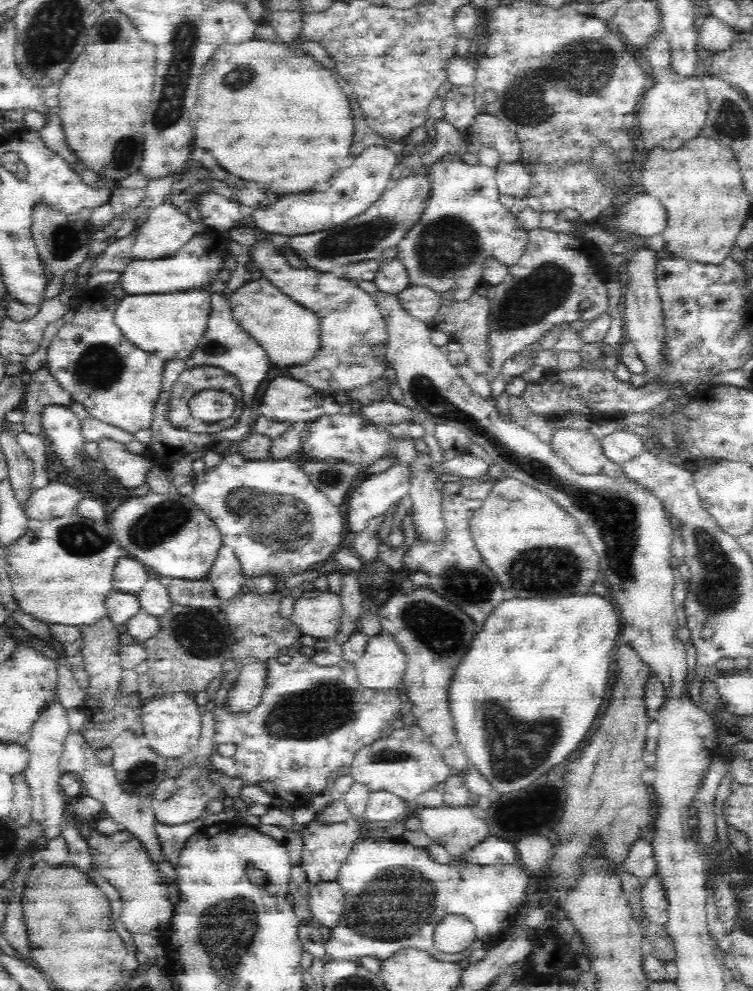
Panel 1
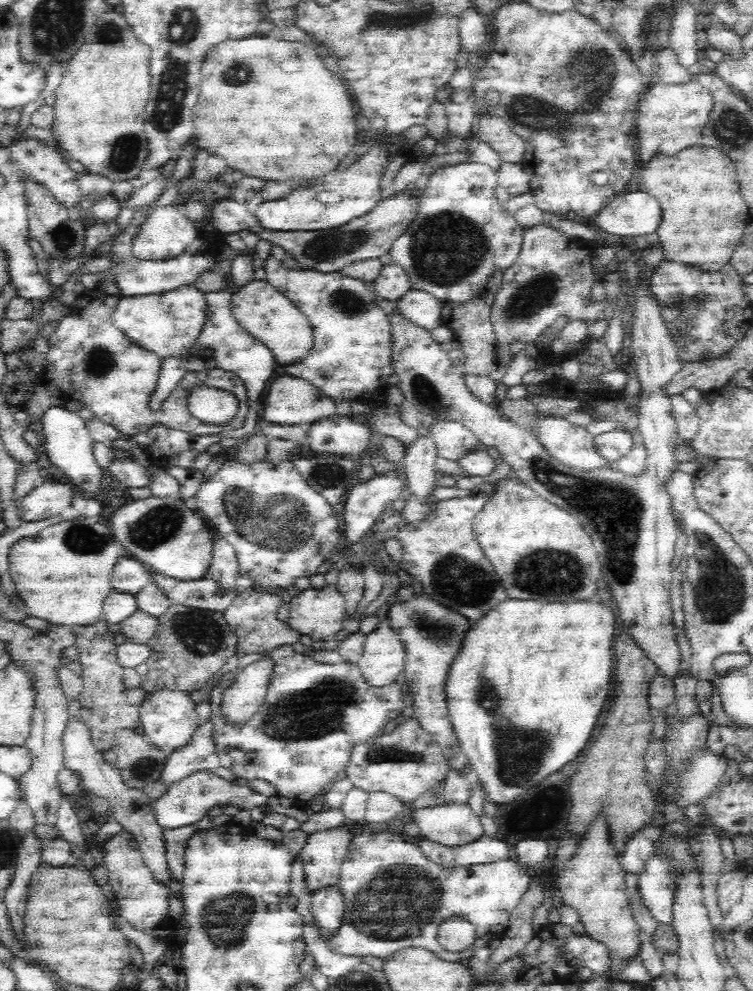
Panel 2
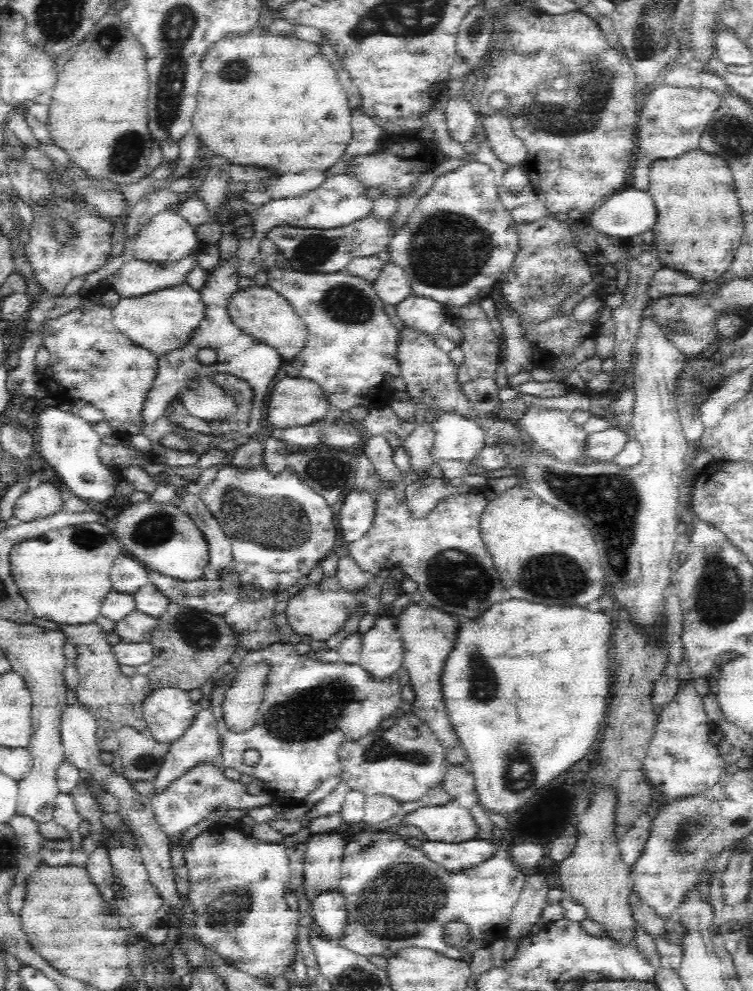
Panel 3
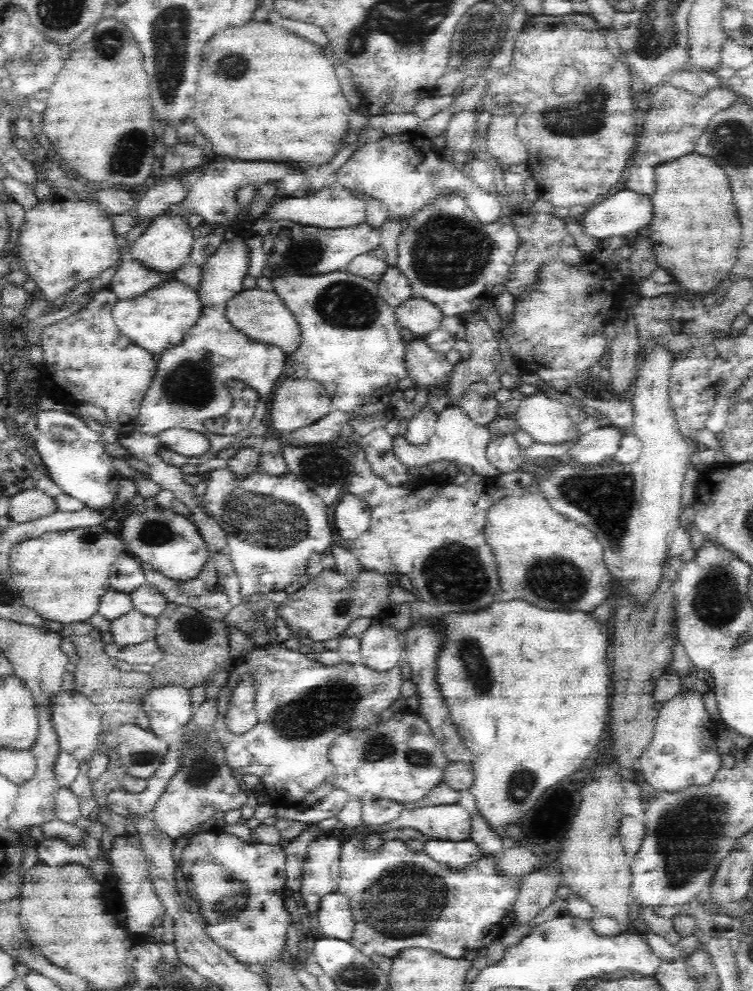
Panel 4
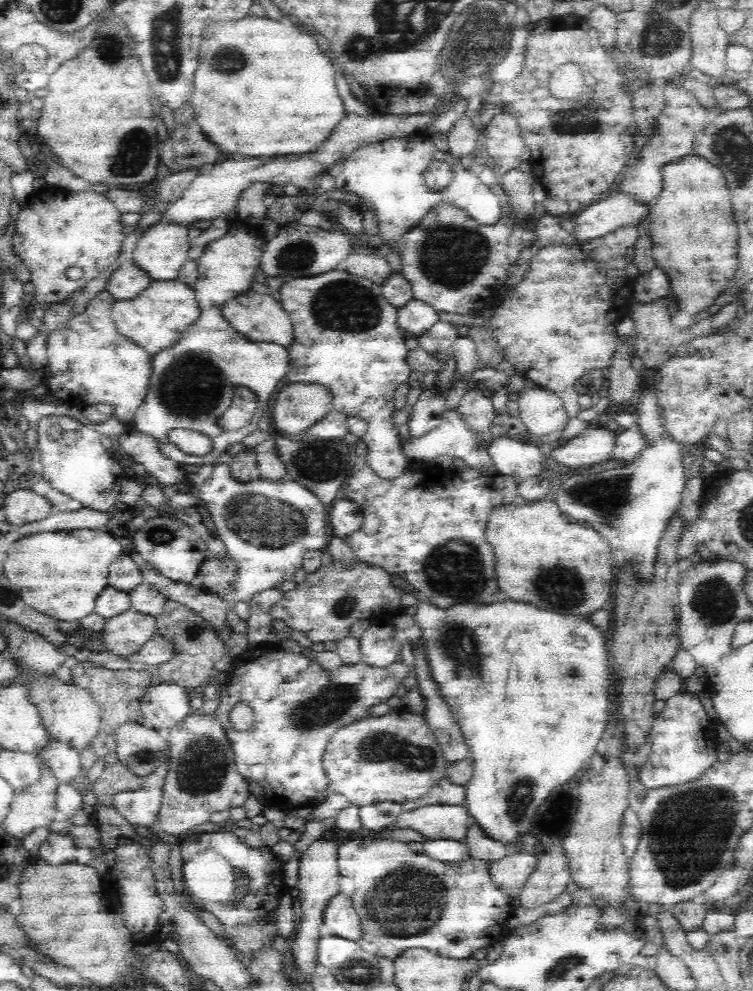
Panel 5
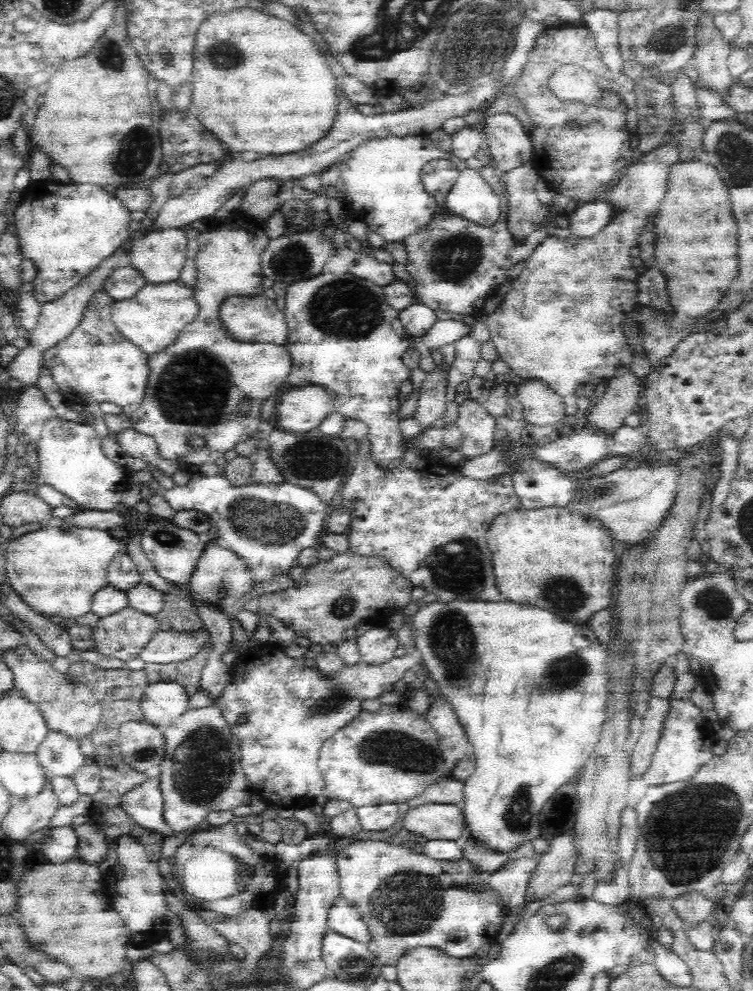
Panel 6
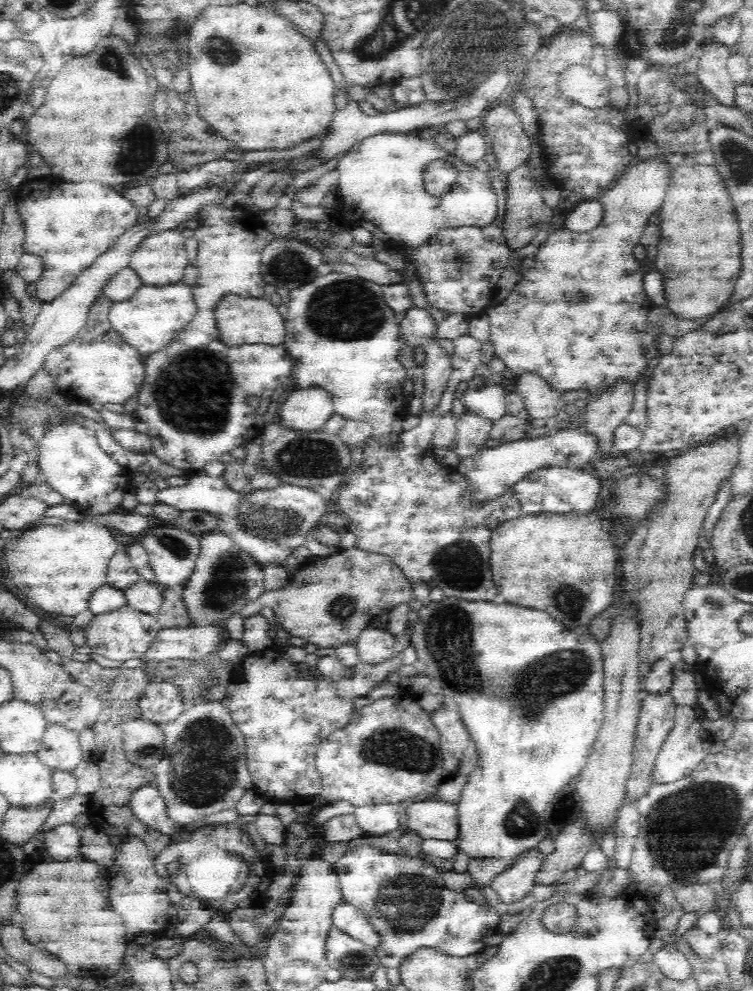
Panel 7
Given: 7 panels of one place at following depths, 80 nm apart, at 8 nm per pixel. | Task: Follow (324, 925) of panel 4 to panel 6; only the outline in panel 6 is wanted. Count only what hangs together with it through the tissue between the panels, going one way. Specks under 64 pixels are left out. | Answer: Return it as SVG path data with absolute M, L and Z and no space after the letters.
M342 895L328 912L327 929L339 932L342 936L360 941L365 945L372 942L372 933L364 922L360 909L351 905Z

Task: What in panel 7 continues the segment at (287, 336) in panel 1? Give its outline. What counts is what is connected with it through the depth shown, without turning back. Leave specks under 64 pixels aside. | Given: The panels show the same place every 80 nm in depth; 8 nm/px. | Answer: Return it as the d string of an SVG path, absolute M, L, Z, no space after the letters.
M228 294L216 304L214 317L220 343L226 346L242 344L278 346L285 342L285 320L281 317L278 308L271 304L267 297L258 299Z

